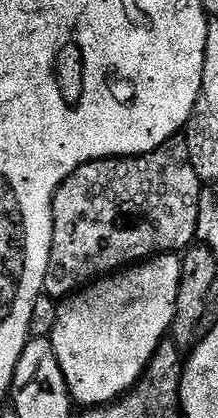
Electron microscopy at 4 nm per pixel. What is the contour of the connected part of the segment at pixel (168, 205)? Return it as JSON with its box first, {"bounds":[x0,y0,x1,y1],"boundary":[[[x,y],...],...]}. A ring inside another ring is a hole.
{"bounds":[43,136,201,300],"boundary":[[[176,136],[148,154],[86,162],[57,188],[53,200],[53,244],[43,293],[62,300],[100,276],[122,271],[152,256],[183,252],[196,241],[201,183],[189,160],[186,137]]]}

